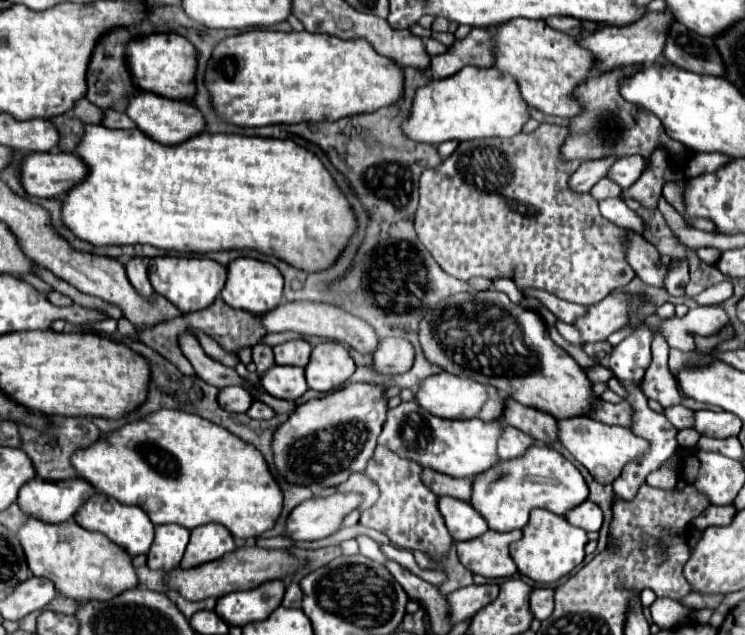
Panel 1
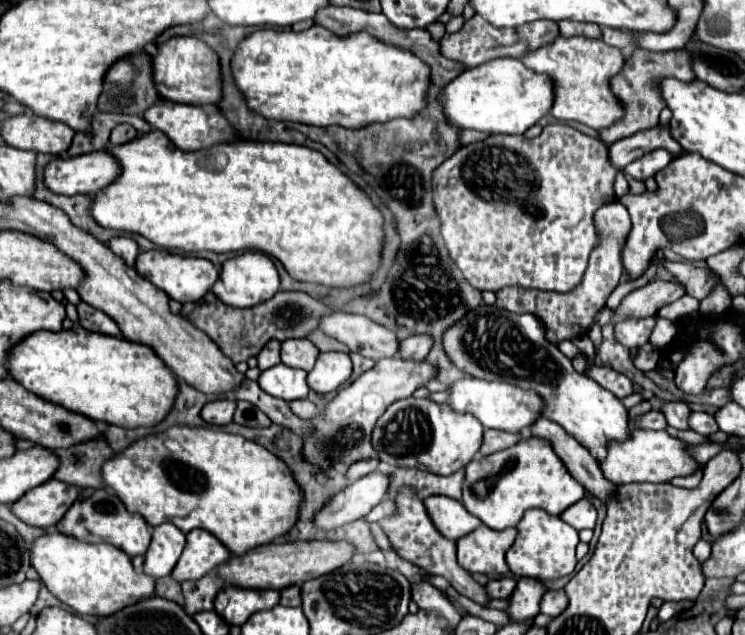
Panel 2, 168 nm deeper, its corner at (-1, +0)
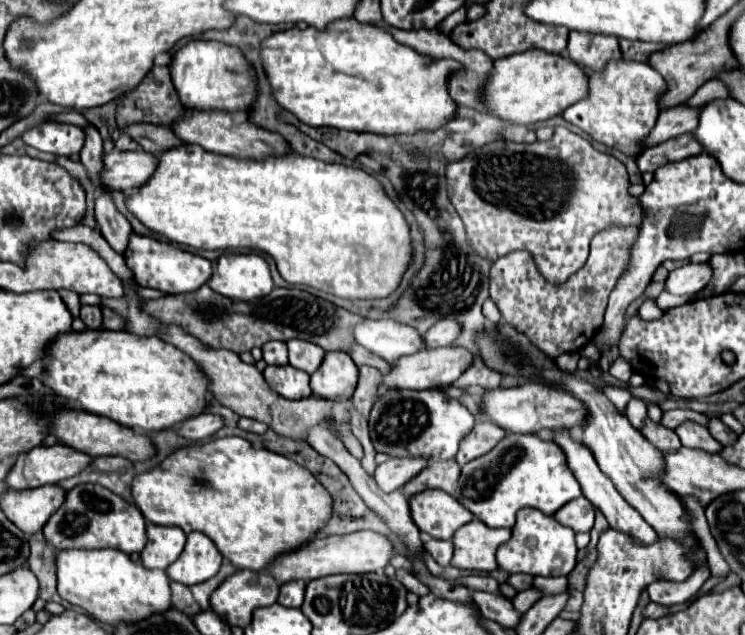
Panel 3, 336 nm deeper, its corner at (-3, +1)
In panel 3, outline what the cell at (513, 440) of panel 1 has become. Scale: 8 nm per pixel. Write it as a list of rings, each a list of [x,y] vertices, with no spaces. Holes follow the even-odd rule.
[[[478,422],[476,428],[470,432],[470,436],[464,438],[464,444],[460,444],[460,452],[456,454],[456,462],[464,466],[466,462],[484,456],[490,452],[502,438],[506,436],[506,430],[492,422]]]

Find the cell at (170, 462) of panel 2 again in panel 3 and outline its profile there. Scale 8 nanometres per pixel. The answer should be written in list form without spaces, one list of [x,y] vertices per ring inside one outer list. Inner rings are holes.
[[[238,436],[214,438],[194,446],[176,448],[160,466],[136,474],[130,488],[134,504],[148,522],[158,526],[180,526],[186,534],[198,530],[212,538],[222,556],[236,568],[256,572],[264,570],[272,556],[294,550],[308,538],[314,538],[330,518],[332,506],[328,490],[306,468],[266,448],[254,448],[248,440]]]

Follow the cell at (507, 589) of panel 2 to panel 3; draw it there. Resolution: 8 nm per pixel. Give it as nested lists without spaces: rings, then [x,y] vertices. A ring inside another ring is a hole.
[[[512,574],[510,578],[508,578],[508,584],[516,590],[516,592],[522,592],[522,590],[526,590],[526,588],[530,588],[530,584],[532,584],[532,576],[520,576],[520,574]]]

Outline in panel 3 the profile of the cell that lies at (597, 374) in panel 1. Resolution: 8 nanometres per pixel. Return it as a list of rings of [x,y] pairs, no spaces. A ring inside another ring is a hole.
[[[686,420],[686,422],[682,422],[674,432],[678,434],[680,442],[682,442],[684,446],[688,446],[688,448],[694,446],[694,448],[704,448],[704,450],[708,450],[708,452],[720,452],[720,450],[722,450],[722,444],[716,442],[716,440],[710,436],[708,428],[702,426],[702,424],[698,424],[698,422]]]

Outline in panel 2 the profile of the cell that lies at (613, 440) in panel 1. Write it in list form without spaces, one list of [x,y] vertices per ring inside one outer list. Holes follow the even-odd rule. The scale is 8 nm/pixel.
[[[634,429],[632,437],[624,443],[612,443],[608,457],[600,463],[600,469],[616,485],[624,483],[670,483],[674,477],[686,477],[700,469],[702,465],[690,453],[690,445],[678,437],[668,435],[666,431],[642,431]]]

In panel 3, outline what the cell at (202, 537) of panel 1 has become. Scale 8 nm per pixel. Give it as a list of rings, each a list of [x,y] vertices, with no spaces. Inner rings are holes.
[[[192,532],[188,534],[188,542],[184,552],[180,554],[180,560],[176,560],[172,568],[166,570],[166,574],[174,582],[180,582],[184,586],[194,586],[216,576],[220,564],[222,564],[222,554],[216,548],[216,544],[206,534]]]

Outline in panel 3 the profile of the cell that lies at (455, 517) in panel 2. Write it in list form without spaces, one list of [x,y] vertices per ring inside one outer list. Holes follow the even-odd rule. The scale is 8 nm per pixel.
[[[420,492],[420,496],[412,496],[410,504],[420,532],[440,540],[450,540],[458,528],[474,518],[472,512],[446,492]]]

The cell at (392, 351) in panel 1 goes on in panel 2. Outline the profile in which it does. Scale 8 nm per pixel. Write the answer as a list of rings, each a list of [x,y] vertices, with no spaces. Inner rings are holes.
[[[414,335],[400,343],[400,357],[404,359],[416,359],[416,361],[404,361],[400,357],[390,357],[378,361],[370,371],[360,375],[354,383],[340,389],[338,395],[324,407],[324,415],[318,419],[312,419],[316,425],[316,431],[304,439],[304,459],[328,469],[330,465],[336,465],[340,461],[340,467],[350,467],[352,463],[374,457],[376,451],[372,449],[370,435],[374,429],[374,423],[378,417],[386,411],[388,405],[392,405],[398,399],[410,397],[416,389],[424,387],[428,381],[436,377],[436,367],[426,359],[434,345],[434,339],[430,335]]]

